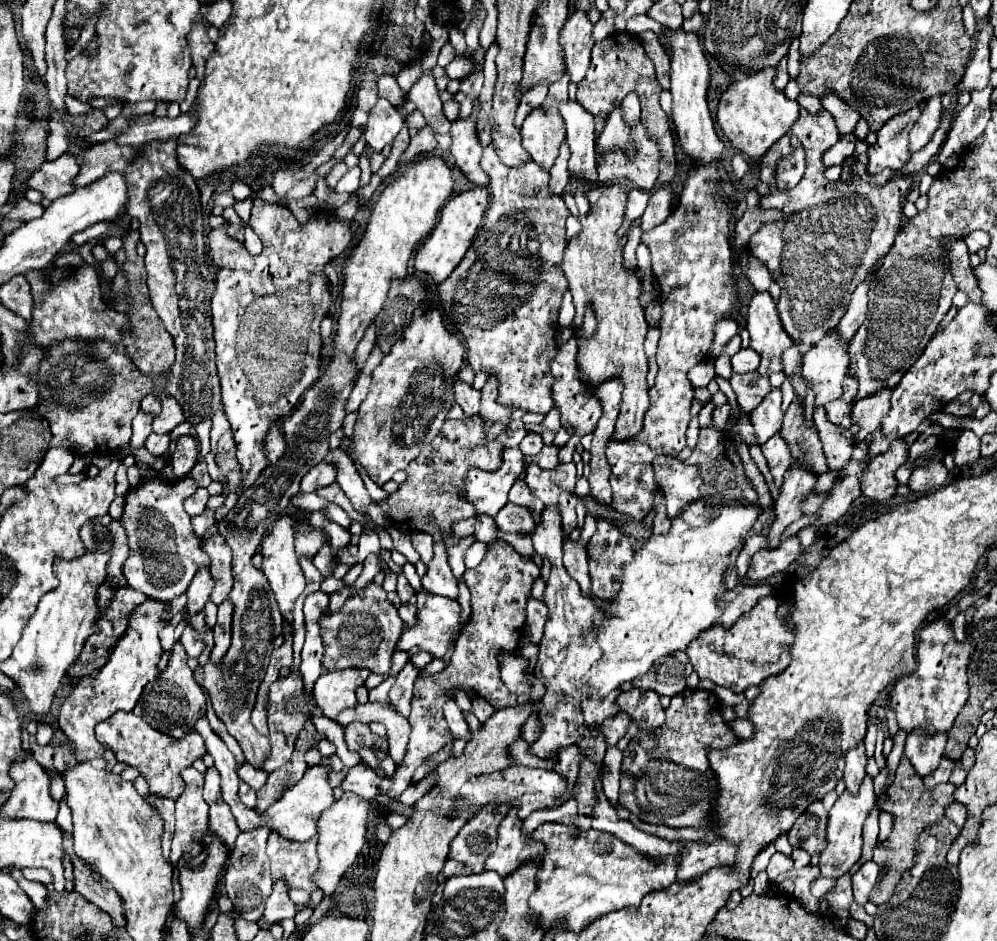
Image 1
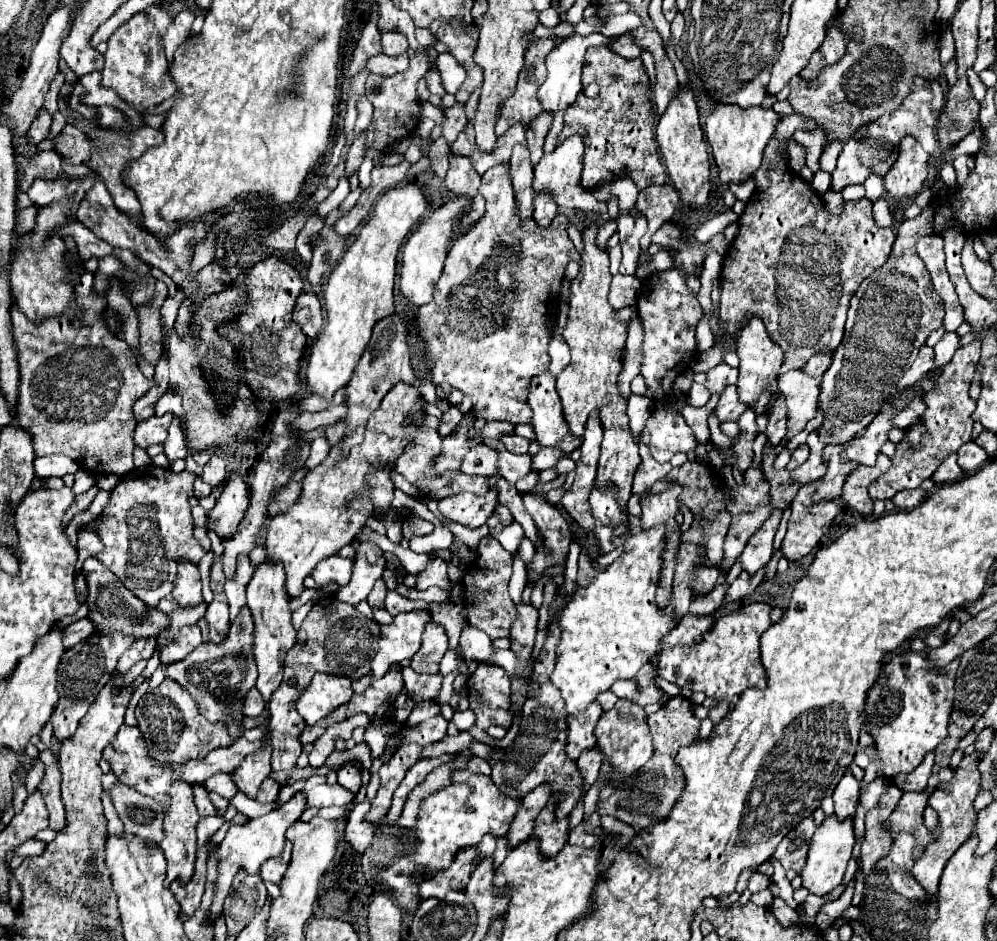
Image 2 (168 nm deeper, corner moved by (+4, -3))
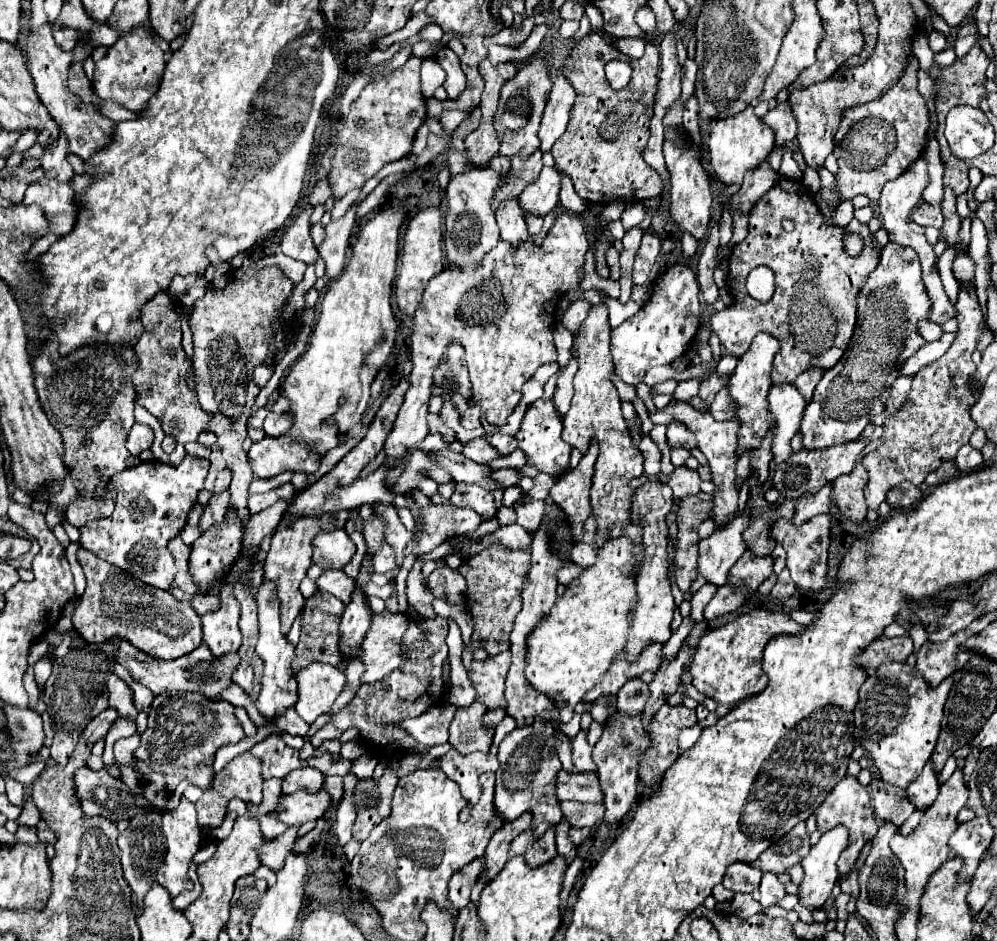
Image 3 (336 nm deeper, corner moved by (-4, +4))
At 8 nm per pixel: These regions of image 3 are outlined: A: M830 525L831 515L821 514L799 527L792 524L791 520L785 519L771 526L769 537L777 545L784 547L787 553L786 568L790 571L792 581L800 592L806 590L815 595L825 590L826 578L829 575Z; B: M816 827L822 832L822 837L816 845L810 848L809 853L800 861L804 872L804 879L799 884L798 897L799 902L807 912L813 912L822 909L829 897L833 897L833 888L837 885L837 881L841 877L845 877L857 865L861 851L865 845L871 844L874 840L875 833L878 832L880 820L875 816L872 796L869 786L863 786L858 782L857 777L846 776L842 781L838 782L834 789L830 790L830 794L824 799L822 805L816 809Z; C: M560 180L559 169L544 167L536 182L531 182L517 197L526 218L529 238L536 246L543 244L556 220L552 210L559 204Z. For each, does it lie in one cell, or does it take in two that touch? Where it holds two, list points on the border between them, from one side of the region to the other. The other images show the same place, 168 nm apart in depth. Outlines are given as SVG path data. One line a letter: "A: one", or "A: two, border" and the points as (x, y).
A: one
B: two, border (822, 833), (838, 824), (841, 824), (847, 831), (847, 843), (836, 862), (839, 877)
C: two, border (552, 212), (541, 215), (528, 214), (525, 216)

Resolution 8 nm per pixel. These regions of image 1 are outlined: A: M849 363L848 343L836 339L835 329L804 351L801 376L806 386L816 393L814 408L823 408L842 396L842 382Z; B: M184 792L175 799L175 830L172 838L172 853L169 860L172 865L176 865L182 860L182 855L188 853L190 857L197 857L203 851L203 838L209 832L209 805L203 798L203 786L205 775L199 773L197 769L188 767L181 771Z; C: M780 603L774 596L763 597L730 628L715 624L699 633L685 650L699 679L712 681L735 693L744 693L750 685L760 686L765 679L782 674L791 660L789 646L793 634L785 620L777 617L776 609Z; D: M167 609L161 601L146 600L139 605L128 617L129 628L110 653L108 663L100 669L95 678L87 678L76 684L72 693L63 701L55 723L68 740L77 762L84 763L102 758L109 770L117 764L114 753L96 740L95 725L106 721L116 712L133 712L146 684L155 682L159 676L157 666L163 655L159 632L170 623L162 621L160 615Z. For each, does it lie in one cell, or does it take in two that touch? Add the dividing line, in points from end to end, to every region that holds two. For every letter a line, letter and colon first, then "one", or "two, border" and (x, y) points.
A: one
B: one
C: one
D: one

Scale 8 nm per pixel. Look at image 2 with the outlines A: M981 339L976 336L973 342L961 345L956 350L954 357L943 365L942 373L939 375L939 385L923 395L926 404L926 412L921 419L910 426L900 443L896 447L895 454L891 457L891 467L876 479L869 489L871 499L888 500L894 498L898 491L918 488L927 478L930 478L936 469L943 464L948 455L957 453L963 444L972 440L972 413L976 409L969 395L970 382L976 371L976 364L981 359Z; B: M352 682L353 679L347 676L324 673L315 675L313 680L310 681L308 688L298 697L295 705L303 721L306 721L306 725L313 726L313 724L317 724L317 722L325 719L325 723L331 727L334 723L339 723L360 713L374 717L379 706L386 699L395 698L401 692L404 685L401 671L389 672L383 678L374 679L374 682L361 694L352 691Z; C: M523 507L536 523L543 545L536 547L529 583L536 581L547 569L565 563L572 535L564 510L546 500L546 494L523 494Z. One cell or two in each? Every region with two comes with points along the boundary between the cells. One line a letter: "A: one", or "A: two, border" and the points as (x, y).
A: one
B: two, border (354, 693), (348, 701), (339, 705), (325, 719)
C: one

